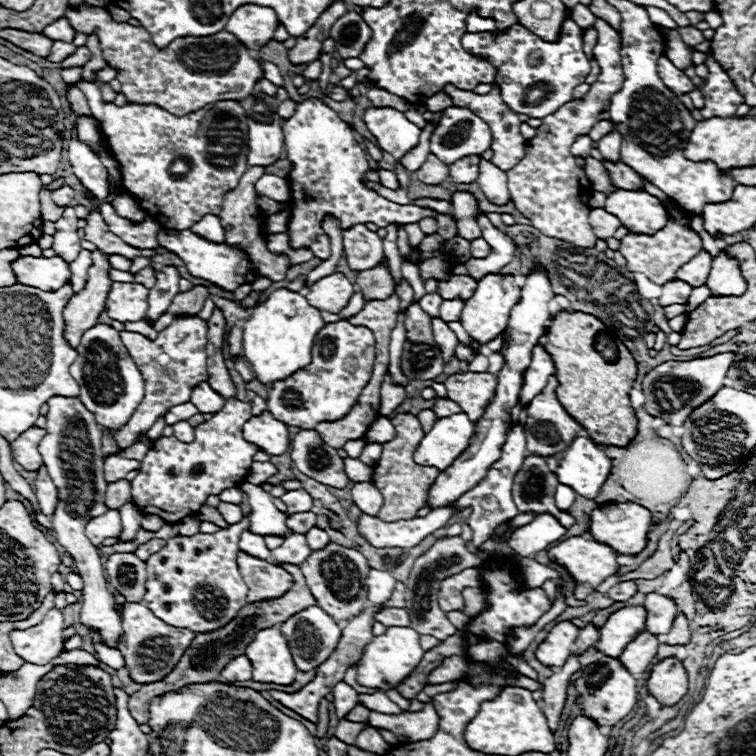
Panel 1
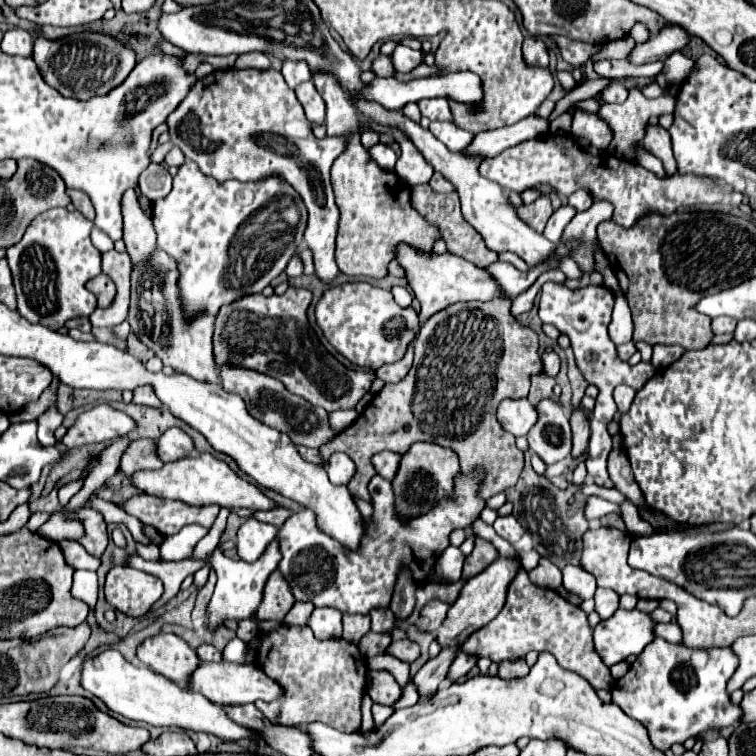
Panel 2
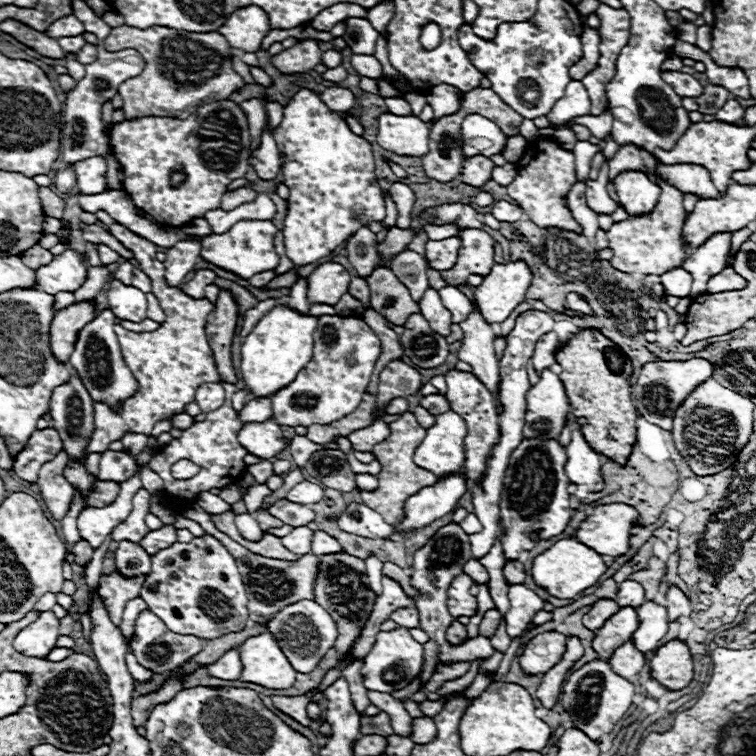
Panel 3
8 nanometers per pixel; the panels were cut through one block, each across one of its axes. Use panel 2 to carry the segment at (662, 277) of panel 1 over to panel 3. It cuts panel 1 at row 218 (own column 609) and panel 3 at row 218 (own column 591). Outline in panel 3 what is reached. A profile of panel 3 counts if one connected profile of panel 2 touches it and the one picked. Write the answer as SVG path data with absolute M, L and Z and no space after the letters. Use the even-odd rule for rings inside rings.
M644 152L644 164L646 168L656 177L662 194L658 196L658 202L654 206L654 210L650 214L640 214L640 216L630 216L622 222L614 222L610 226L610 230L606 232L610 244L608 248L614 252L614 256L610 258L610 264L614 264L614 268L622 270L622 272L638 272L638 274L662 274L668 272L670 268L680 266L680 262L688 256L686 244L680 240L680 232L682 232L682 224L686 218L686 210L682 208L682 192L678 192L678 188L670 186L656 173L656 161L654 157Z

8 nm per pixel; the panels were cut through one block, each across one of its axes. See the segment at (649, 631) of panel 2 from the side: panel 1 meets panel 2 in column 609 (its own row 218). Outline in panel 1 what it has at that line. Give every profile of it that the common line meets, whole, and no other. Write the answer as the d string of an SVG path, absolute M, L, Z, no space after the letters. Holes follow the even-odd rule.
M616 190L606 200L606 210L620 218L630 232L652 234L666 224L664 204L646 190Z

